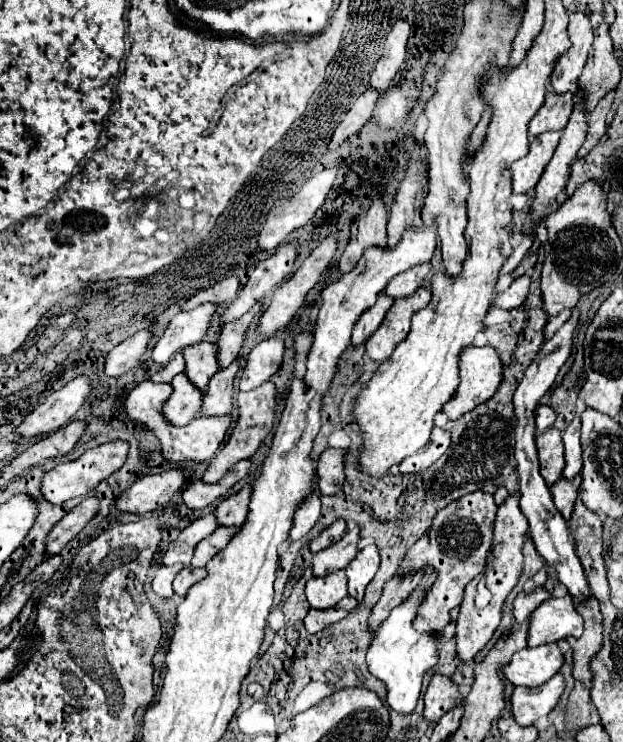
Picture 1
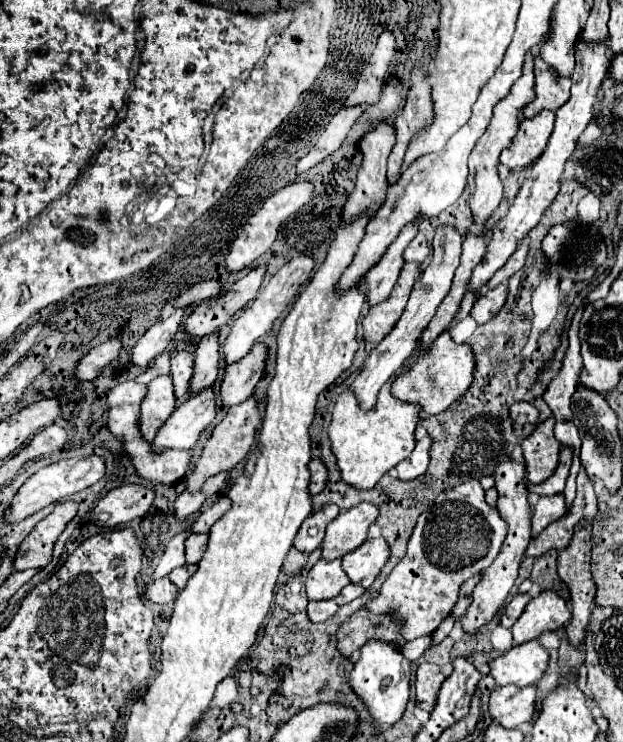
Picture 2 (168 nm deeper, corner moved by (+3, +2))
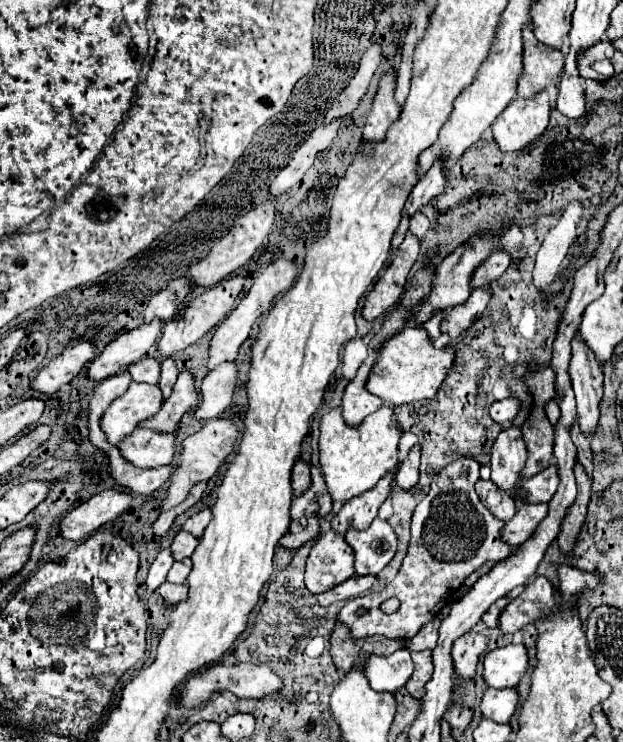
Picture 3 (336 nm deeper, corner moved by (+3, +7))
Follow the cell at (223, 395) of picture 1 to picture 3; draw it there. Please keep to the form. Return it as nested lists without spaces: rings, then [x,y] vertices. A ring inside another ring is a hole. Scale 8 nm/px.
[[[138,428],[130,440],[118,444],[122,456],[130,460],[138,468],[158,468],[164,464],[172,464],[176,454],[176,438],[178,432],[158,432],[150,428]]]

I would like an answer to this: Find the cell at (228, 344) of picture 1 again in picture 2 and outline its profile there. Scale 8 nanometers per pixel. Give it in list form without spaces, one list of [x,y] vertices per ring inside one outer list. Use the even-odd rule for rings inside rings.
[[[214,333],[200,339],[200,345],[196,349],[196,369],[194,377],[190,379],[188,395],[198,395],[200,391],[212,387],[218,377],[218,367],[220,367],[220,345],[218,335]]]

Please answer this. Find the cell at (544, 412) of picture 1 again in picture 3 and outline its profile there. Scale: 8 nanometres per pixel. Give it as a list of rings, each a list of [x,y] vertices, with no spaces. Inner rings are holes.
[[[504,398],[490,406],[490,416],[500,424],[510,424],[522,410],[522,402],[518,398]]]

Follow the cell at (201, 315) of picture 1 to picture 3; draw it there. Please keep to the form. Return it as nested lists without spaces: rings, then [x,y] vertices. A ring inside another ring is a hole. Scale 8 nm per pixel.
[[[156,318],[148,324],[116,336],[116,340],[110,342],[88,366],[88,378],[94,382],[102,382],[122,370],[128,370],[130,364],[136,364],[140,358],[148,356],[150,348],[158,342],[164,324],[164,320]]]

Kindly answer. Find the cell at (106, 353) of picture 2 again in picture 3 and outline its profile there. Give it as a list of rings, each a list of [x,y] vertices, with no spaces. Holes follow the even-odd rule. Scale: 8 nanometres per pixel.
[[[80,342],[78,346],[70,346],[56,360],[52,360],[46,368],[38,372],[38,376],[32,380],[32,388],[42,394],[54,394],[64,384],[72,382],[94,358],[94,342]]]

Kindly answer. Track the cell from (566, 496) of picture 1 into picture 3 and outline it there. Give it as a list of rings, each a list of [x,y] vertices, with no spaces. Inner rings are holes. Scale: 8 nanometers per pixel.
[[[522,504],[516,510],[516,516],[506,522],[506,528],[502,530],[502,540],[506,540],[512,546],[524,544],[538,524],[546,518],[548,504]]]

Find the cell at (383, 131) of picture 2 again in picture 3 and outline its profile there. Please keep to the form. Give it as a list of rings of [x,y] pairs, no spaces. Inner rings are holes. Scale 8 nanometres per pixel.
[[[388,70],[380,80],[378,94],[374,96],[374,104],[364,126],[362,136],[364,144],[386,140],[386,132],[400,118],[402,108],[394,102],[394,88],[396,88],[396,76],[392,70]]]

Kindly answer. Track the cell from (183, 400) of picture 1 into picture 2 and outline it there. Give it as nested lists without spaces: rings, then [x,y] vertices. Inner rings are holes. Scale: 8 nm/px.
[[[162,375],[150,381],[138,419],[138,429],[142,437],[146,437],[146,441],[152,441],[158,427],[172,415],[174,409],[176,409],[176,397],[174,397],[172,379],[168,375]]]

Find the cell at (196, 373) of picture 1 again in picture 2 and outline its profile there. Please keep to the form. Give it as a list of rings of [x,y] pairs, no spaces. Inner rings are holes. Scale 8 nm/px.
[[[178,351],[170,359],[170,377],[174,383],[174,393],[176,399],[184,399],[188,395],[188,385],[190,377],[194,373],[194,355],[190,351]]]

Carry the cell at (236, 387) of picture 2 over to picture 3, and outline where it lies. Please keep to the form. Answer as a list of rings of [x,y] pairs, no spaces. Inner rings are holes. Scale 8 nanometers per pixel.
[[[222,362],[210,370],[200,384],[200,406],[194,412],[196,420],[218,418],[232,402],[234,388],[238,382],[236,362]]]

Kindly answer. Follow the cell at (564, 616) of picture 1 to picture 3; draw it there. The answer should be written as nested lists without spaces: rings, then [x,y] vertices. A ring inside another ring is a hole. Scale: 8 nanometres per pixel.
[[[538,576],[526,590],[514,598],[500,616],[500,630],[506,634],[520,632],[526,624],[546,618],[554,608],[554,586]]]

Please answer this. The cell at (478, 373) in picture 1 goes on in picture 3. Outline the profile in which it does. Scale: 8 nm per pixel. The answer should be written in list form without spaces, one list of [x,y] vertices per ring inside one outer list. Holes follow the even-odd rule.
[[[406,328],[394,336],[394,340],[388,340],[382,348],[384,350],[378,356],[378,364],[370,372],[366,388],[368,392],[376,394],[388,404],[392,402],[394,406],[436,398],[456,358],[456,350],[452,346],[436,348],[424,328]]]

